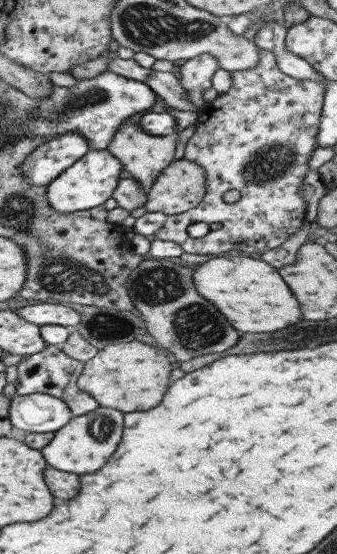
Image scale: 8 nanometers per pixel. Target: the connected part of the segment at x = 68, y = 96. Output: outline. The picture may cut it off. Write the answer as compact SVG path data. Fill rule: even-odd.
M107 70L91 79L80 79L69 87L52 87L48 98L37 100L37 119L31 119L27 132L46 139L55 139L69 132L81 133L88 141L88 149L107 149L123 120L131 113L149 111L157 94L145 83L117 75Z

